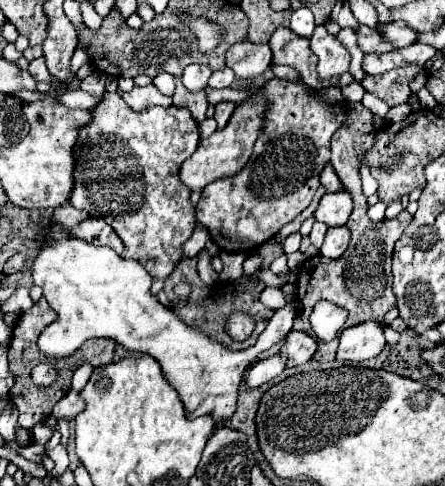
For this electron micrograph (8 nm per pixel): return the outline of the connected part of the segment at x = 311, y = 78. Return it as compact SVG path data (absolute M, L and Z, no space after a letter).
M279 27L273 37L269 39L271 51L273 51L273 63L275 65L289 65L297 69L303 77L303 81L311 89L325 89L325 87L341 87L339 77L331 77L327 83L319 79L317 75L317 55L309 51L309 39L299 37L287 27Z

